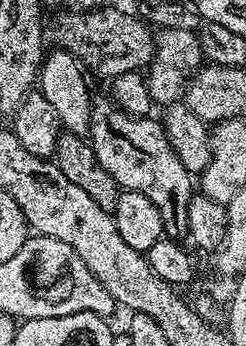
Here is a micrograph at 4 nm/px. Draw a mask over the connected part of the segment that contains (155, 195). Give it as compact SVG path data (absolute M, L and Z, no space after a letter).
M109 97L95 101L90 107L90 134L96 160L117 180L122 190L140 192L160 208L160 220L165 237L186 240L190 237L188 208L196 194L195 179L180 164L180 156L170 143L165 125L153 122L153 117L130 118L115 106Z

